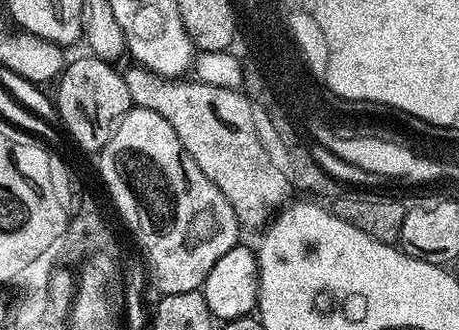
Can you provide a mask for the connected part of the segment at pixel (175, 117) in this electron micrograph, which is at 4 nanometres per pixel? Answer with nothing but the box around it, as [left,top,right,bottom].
[122,63,288,226]

